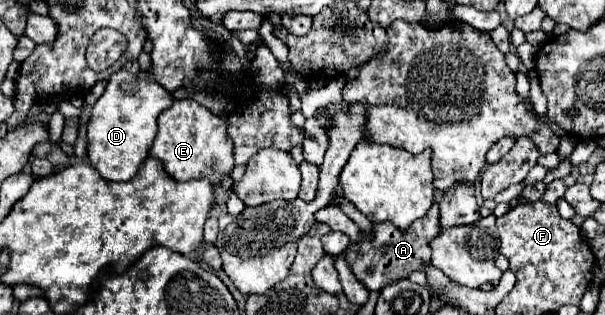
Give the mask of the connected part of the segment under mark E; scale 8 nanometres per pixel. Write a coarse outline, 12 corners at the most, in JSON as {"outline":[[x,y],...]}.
{"outline":[[195,100],[157,118],[149,156],[175,180],[233,170],[225,120]]}

